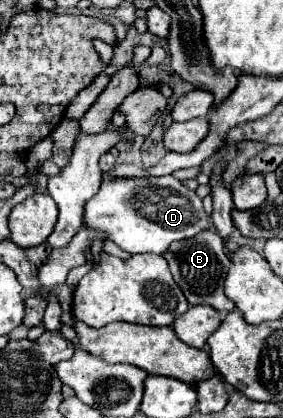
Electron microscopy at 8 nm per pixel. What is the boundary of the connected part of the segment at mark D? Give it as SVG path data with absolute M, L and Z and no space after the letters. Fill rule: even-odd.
M173 175L101 183L99 193L85 205L85 223L109 233L109 239L127 253L157 255L163 255L171 243L191 239L213 227L211 215L205 213L197 193L181 185Z

